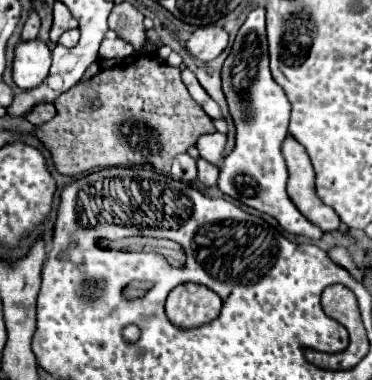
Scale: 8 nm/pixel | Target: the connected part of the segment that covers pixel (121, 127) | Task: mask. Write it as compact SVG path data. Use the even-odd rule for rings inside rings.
M130 56L126 60L100 58L88 68L84 78L72 90L54 102L54 106L58 110L56 118L44 126L38 126L36 134L52 152L58 172L70 178L82 178L84 174L100 168L130 168L142 164L150 164L154 170L170 174L172 160L178 154L188 152L188 148L192 148L202 134L216 132L212 118L208 118L208 114L204 114L204 110L190 98L180 78L180 68L168 66L158 56Z

